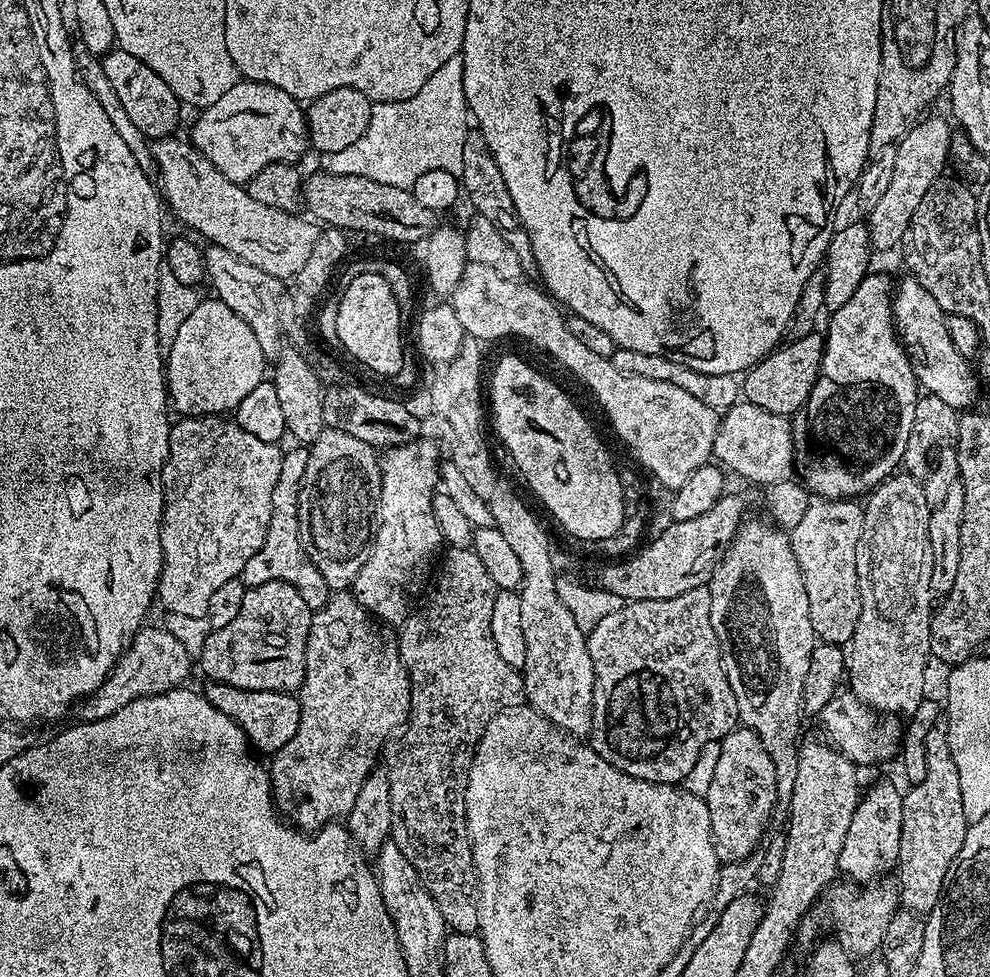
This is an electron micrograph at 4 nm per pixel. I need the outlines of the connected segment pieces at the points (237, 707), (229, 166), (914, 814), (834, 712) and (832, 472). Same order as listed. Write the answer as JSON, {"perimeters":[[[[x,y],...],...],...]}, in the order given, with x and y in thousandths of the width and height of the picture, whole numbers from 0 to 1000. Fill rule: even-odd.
{"perimeters":[[[[210,696],[204,707],[216,727],[224,727],[246,749],[252,763],[260,771],[278,772],[297,755],[303,738],[303,719],[296,709],[274,708],[273,706],[244,706],[240,702]]],[[[245,80],[239,81],[238,86],[232,88],[232,92],[228,92],[228,96],[224,96],[224,100],[220,100],[220,104],[208,108],[204,112],[201,118],[199,118],[202,120],[200,120],[194,127],[194,139],[192,138],[192,145],[203,158],[206,159],[207,162],[210,163],[211,166],[213,166],[214,169],[220,174],[224,174],[224,178],[228,178],[228,182],[232,182],[232,186],[249,189],[251,184],[257,182],[257,178],[261,178],[269,170],[282,167],[295,168],[296,166],[299,166],[299,163],[301,163],[307,155],[312,155],[313,144],[311,141],[311,121],[305,106],[303,111],[303,106],[299,102],[302,101],[300,101],[296,95],[285,92],[281,88],[273,88],[272,86],[261,84],[260,82],[247,82]]],[[[954,743],[943,744],[939,747],[939,751],[935,751],[935,796],[931,796],[931,800],[920,803],[913,811],[911,821],[907,908],[909,924],[914,930],[928,936],[936,936],[943,931],[943,927],[949,922],[956,895],[960,890],[968,870],[972,870],[972,862],[976,862],[979,842],[976,837],[976,829],[972,829],[972,800],[968,800],[968,784],[964,784],[964,772],[960,768],[958,746]]],[[[853,706],[844,710],[828,728],[826,739],[830,741],[833,758],[845,769],[852,771],[862,782],[871,785],[885,782],[902,776],[908,771],[908,762],[911,757],[911,743],[903,738],[906,736],[895,735],[889,743],[886,730],[874,724],[860,707]]],[[[884,278],[874,282],[861,304],[835,324],[836,340],[831,341],[832,365],[828,376],[831,391],[820,396],[816,412],[802,427],[802,471],[806,483],[808,479],[812,486],[811,497],[824,510],[859,512],[880,505],[910,478],[915,451],[919,440],[923,440],[927,394],[901,327],[903,287]]]]}

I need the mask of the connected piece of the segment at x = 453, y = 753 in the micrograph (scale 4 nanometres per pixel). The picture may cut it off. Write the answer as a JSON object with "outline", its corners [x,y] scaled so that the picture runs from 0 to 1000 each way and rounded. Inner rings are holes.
{"outline":[[[454,560],[452,564],[435,591],[434,601],[427,607],[428,615],[426,610],[402,643],[402,666],[404,677],[412,686],[416,726],[406,748],[399,754],[400,762],[398,757],[391,763],[386,782],[394,800],[394,859],[418,882],[418,890],[422,890],[430,911],[434,911],[446,931],[449,947],[459,954],[480,955],[485,948],[485,909],[481,906],[481,887],[471,845],[469,806],[473,802],[473,785],[477,783],[491,743],[502,729],[520,722],[524,718],[521,715],[529,712],[529,694],[526,685],[511,682],[495,650],[496,625],[503,605],[499,592],[495,592],[491,579],[487,579],[476,560]]]}

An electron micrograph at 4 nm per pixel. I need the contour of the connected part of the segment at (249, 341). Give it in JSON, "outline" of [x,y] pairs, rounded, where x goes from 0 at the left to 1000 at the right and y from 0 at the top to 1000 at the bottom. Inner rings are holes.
{"outline":[[[217,305],[203,306],[200,313],[196,313],[196,321],[180,334],[180,342],[172,350],[172,355],[168,360],[168,388],[170,390],[170,407],[175,419],[182,421],[183,427],[204,425],[221,426],[230,424],[237,420],[261,395],[269,388],[267,381],[267,356],[268,353],[253,338],[251,331],[245,328],[228,309]]]}

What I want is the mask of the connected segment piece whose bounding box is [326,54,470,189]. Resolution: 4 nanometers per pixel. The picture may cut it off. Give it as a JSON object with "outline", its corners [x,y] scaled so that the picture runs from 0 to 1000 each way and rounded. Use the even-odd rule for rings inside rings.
{"outline":[[[461,56],[454,59],[447,68],[442,68],[438,76],[434,76],[430,88],[418,96],[418,100],[399,102],[398,104],[380,104],[376,107],[374,129],[358,149],[349,149],[349,154],[330,157],[330,175],[338,180],[369,180],[378,182],[378,186],[386,186],[390,190],[402,190],[415,193],[422,181],[430,178],[430,174],[455,174],[455,178],[467,178],[467,145],[475,134],[475,116],[469,91],[469,58]]]}

